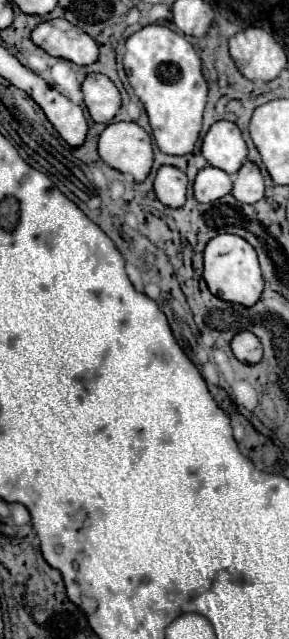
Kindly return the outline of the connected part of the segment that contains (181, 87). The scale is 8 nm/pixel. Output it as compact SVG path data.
M147 25L127 39L123 67L129 85L145 105L157 147L167 155L191 153L199 139L207 101L207 83L201 75L201 59L193 45L169 27Z

